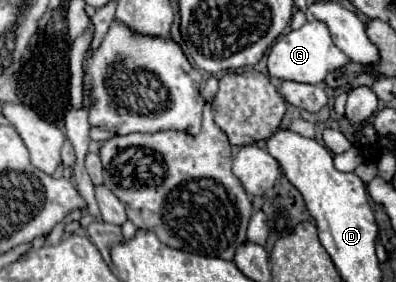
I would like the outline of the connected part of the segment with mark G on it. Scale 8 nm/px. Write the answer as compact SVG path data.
M313 20L301 26L299 30L291 30L289 34L281 36L267 58L267 68L273 78L279 80L293 80L293 82L305 82L305 84L319 84L325 80L329 72L335 72L343 68L349 62L349 56L345 56L331 40L331 34L325 26L325 22Z

